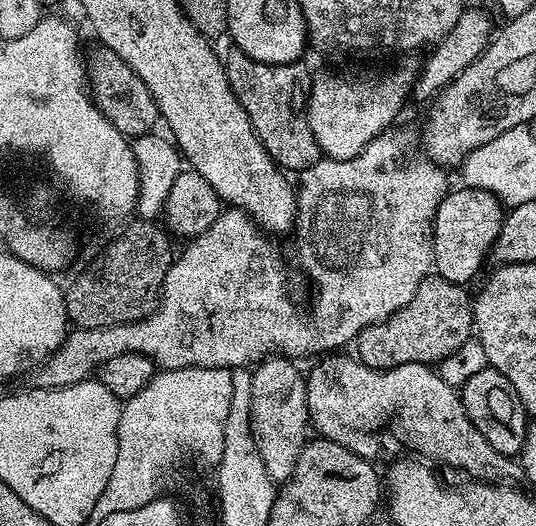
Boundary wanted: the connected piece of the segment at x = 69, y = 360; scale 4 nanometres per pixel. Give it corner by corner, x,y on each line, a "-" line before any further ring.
393,126
386,129
381,136
374,137
354,158
349,160
322,158
314,166
310,166
306,171
299,173
300,185
297,183
294,188
296,194
294,237
296,236
297,242
304,247
300,252
300,264
308,271
308,276
312,279
313,286
316,287
316,305
309,312
303,312
302,309
296,308
295,302
288,297
288,284
284,281
284,264
280,261
279,250
268,241
271,239
265,235
260,225
244,209
228,206
221,211
217,220
204,233
189,239
184,244
186,246
181,256
179,253
173,259
172,265
168,267
168,272
164,276
164,281
158,293
158,303
153,311
149,312
143,320
135,320
129,324
115,324
109,328
76,328
69,331
68,339
64,341
63,346
53,356
48,357
39,368
35,369
35,387
65,388
71,384
77,384
79,380
89,379
99,369
100,365
110,362
110,358
118,358
118,354
126,354
127,352
149,356
153,365
160,370
182,367
214,367
231,370
236,367
255,365
257,362
277,354
283,354
288,358
297,358
296,356
316,358
321,354
343,349
340,348
343,344
351,345
362,330
366,330
370,325
382,322
398,310
402,310
402,306
406,306
406,302
410,302
410,298
414,298
414,294
418,294
418,286
422,286
424,279
433,271
432,223
442,198
448,196
450,185
448,185
449,173
419,152
417,133
415,136
410,129
400,127

